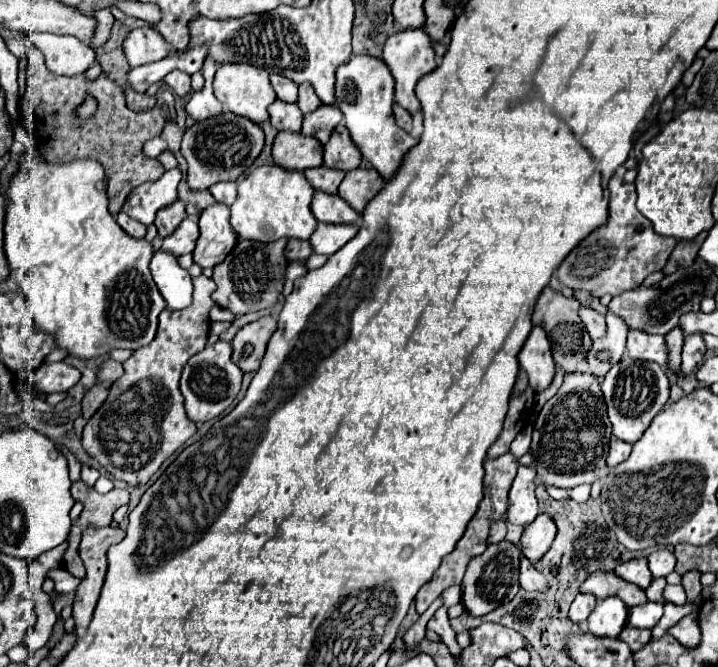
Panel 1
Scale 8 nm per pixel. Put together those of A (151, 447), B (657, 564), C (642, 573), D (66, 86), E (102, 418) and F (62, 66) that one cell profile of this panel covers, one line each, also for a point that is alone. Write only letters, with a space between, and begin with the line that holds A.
A E
B
C
D
F

